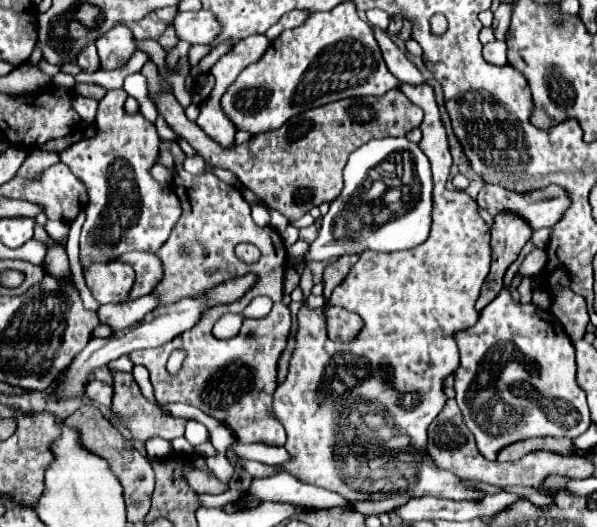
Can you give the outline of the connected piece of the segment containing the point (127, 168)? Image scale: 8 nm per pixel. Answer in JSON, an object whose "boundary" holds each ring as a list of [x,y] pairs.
{"boundary":[[[120,89],[108,91],[106,97],[98,103],[98,113],[96,113],[98,133],[94,137],[74,143],[58,155],[48,153],[48,151],[40,151],[40,149],[32,149],[28,159],[24,161],[20,171],[16,173],[18,177],[36,179],[36,175],[40,175],[40,171],[50,167],[52,163],[58,163],[58,157],[60,157],[60,161],[64,165],[68,165],[68,169],[76,175],[76,179],[84,183],[86,193],[88,193],[88,205],[86,205],[86,223],[82,227],[82,237],[80,237],[82,267],[86,267],[90,263],[106,263],[108,259],[114,259],[114,257],[128,253],[128,251],[148,251],[148,253],[158,251],[168,241],[170,231],[182,211],[180,201],[174,195],[174,191],[166,185],[156,183],[148,171],[154,165],[160,137],[156,137],[154,125],[140,111],[136,111],[136,113],[126,111],[126,107],[124,107],[126,97],[128,95]]]}

